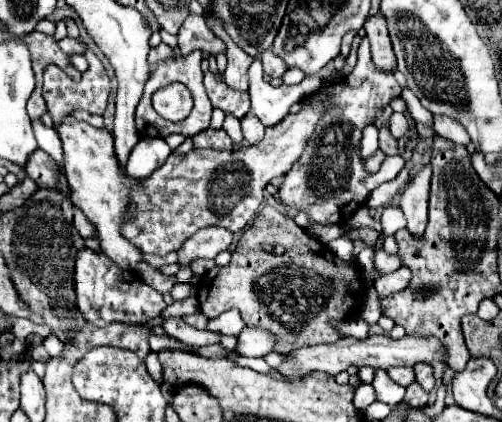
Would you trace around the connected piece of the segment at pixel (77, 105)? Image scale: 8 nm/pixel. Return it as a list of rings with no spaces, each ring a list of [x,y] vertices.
[[[91,49],[85,51],[85,57],[89,63],[89,69],[83,73],[83,79],[79,83],[71,81],[69,75],[63,69],[59,69],[57,65],[47,65],[43,69],[43,99],[47,103],[49,115],[53,117],[53,127],[57,127],[61,123],[61,119],[65,119],[75,109],[85,109],[89,113],[101,115],[107,107],[111,85],[107,71],[105,71],[105,65]]]

